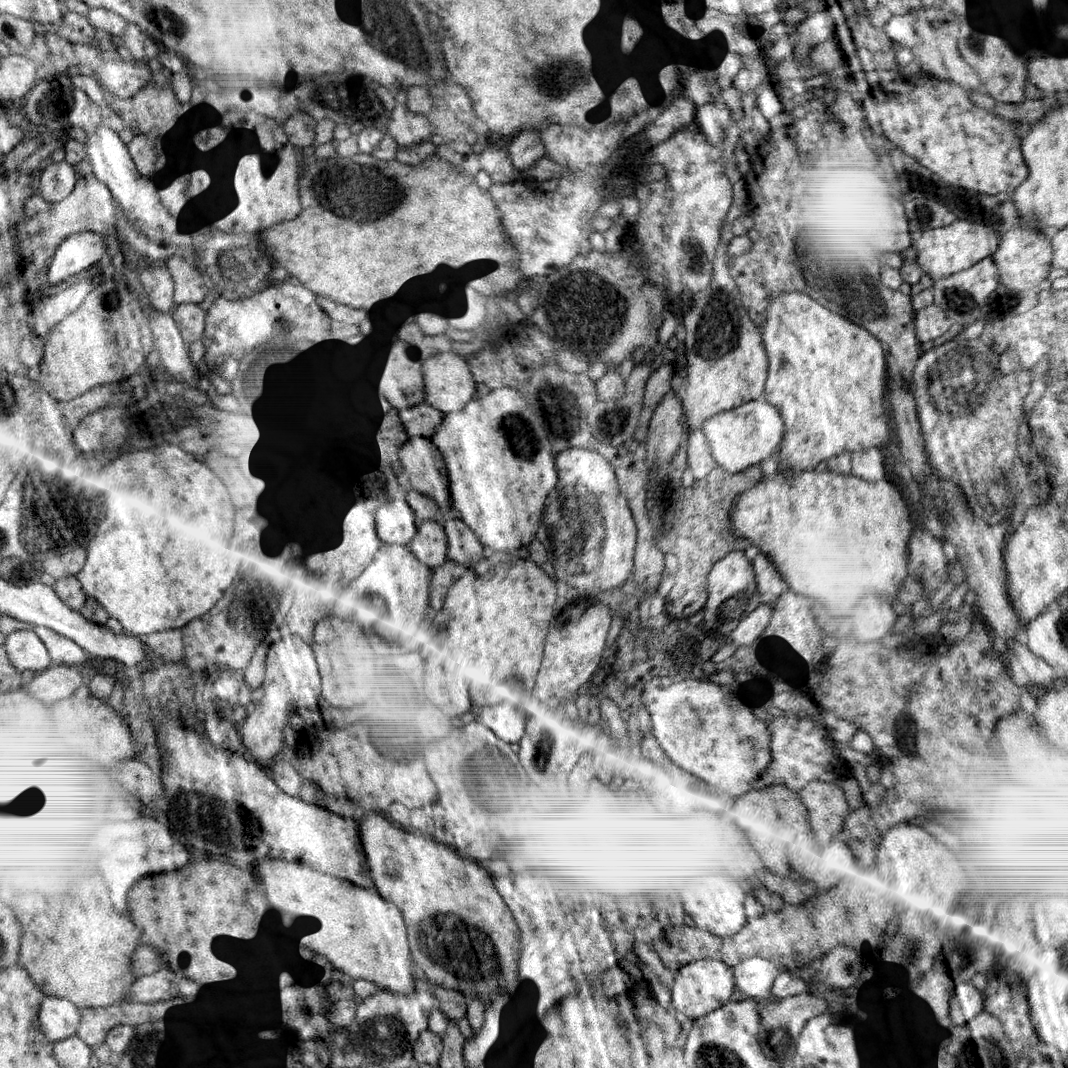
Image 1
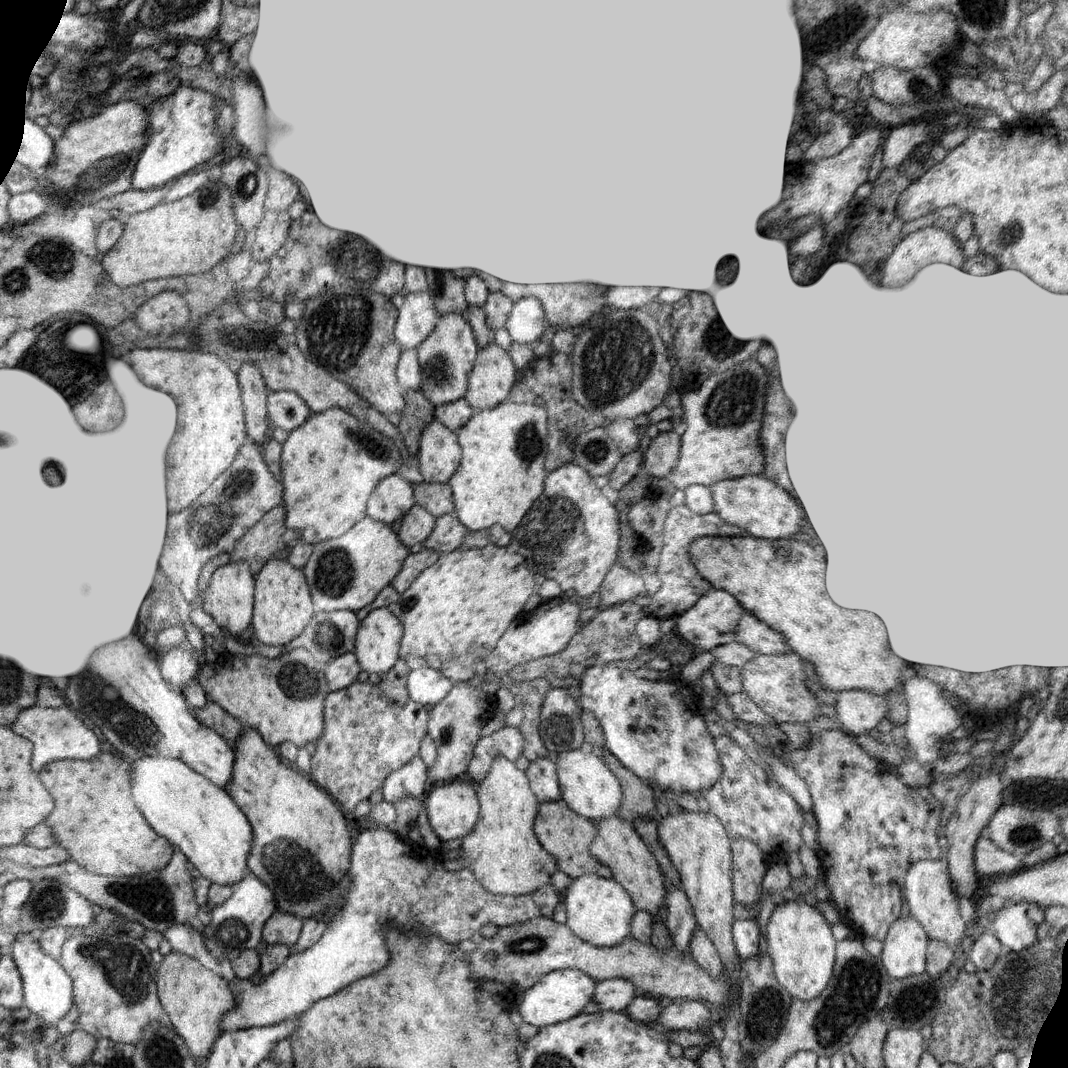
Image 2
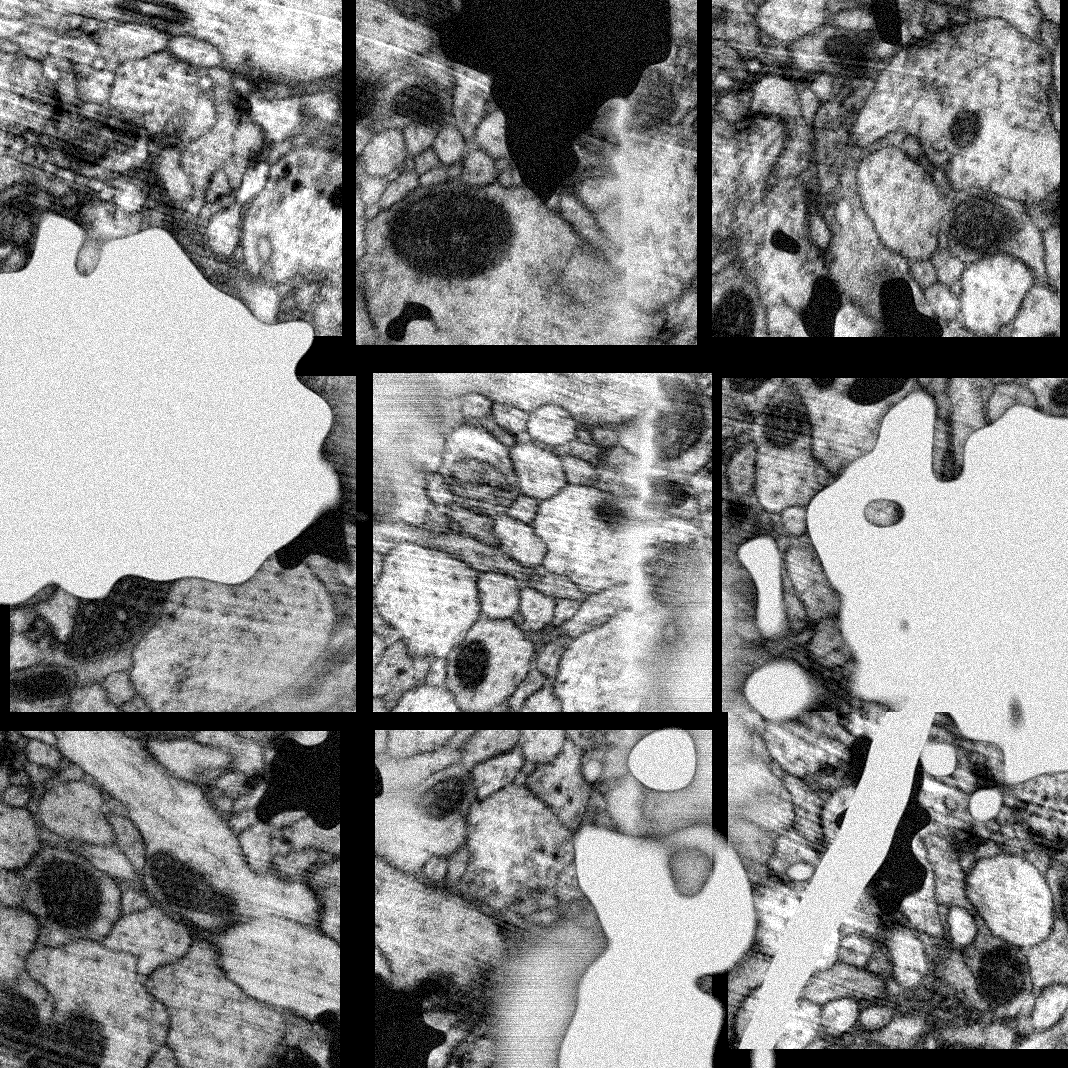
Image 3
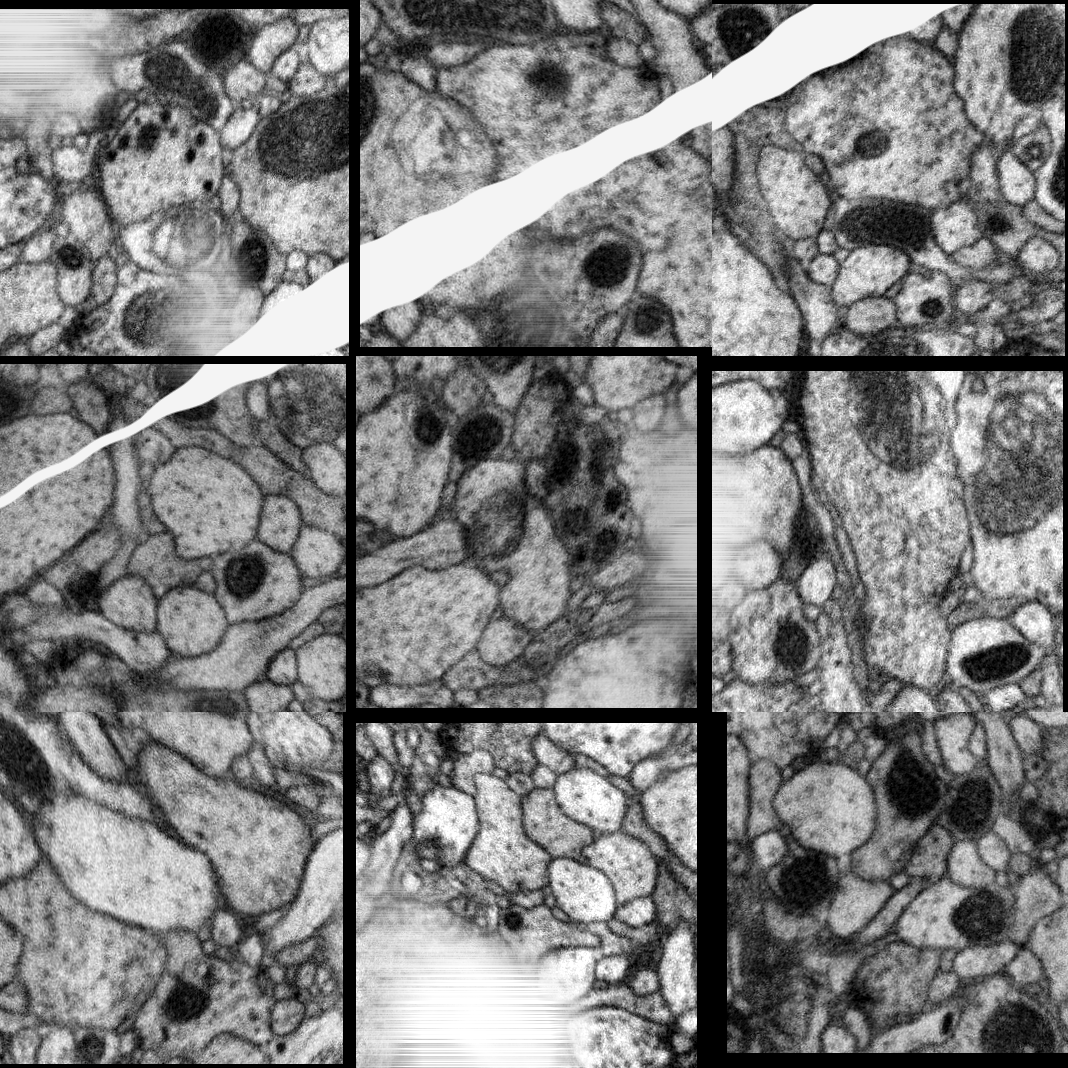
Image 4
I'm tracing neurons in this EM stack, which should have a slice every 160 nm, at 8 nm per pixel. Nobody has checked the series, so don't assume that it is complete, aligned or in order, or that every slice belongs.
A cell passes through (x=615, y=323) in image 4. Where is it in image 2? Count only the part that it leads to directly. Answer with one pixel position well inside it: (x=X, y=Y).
(x=664, y=453)

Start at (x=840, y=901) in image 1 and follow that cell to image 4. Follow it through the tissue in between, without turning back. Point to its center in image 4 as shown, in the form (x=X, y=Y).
(x=528, y=934)

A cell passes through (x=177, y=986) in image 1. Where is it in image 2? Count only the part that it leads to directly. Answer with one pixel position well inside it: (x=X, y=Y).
(x=34, y=859)

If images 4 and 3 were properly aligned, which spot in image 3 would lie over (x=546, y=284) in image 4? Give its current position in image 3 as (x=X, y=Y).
(x=704, y=395)

